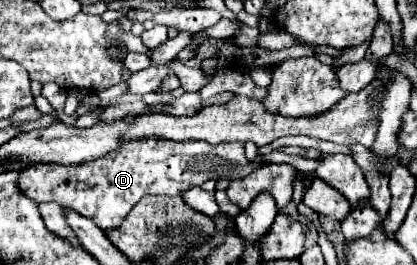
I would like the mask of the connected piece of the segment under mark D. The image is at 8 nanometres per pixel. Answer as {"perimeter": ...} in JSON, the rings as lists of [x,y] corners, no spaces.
{"perimeter":[[[148,137],[126,143],[102,159],[94,159],[82,165],[62,167],[56,163],[38,163],[38,167],[26,167],[26,171],[20,171],[18,185],[36,203],[56,201],[62,207],[70,207],[92,219],[100,229],[114,229],[124,221],[132,205],[138,203],[144,195],[178,195],[186,187],[202,185],[208,179],[242,179],[262,165],[268,165],[262,155],[258,155],[254,161],[244,157],[242,143],[170,143],[164,139]]]}

